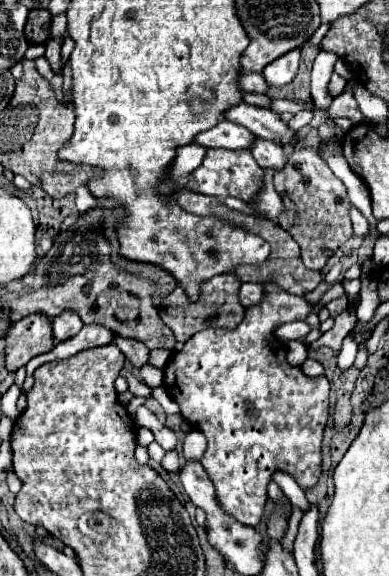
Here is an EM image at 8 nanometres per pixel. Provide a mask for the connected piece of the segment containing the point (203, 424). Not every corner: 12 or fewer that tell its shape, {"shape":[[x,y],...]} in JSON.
{"shape":[[266,282],[236,330],[194,334],[164,388],[204,470],[260,524],[276,470],[322,474],[330,382],[286,360],[302,296]]}

